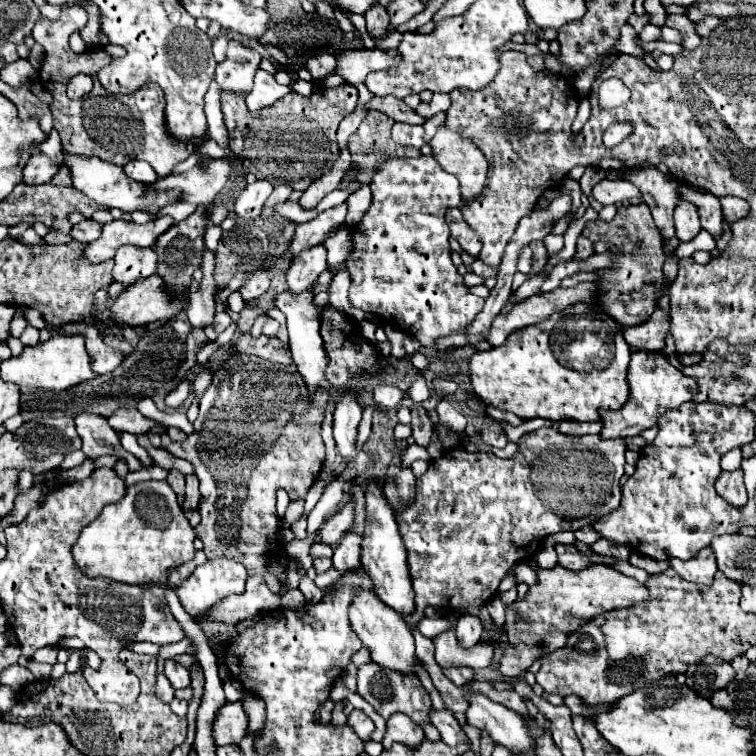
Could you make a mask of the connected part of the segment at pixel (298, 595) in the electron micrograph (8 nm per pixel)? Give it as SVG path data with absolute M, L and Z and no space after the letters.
M298 588L291 589L291 592L285 592L285 594L281 594L282 608L297 610L304 607L305 604L306 600L304 595Z

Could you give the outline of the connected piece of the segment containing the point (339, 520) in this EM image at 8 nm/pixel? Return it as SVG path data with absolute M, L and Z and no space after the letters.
M353 502L345 504L335 516L331 516L319 530L319 540L321 542L339 542L343 532L349 530L349 526L353 524Z

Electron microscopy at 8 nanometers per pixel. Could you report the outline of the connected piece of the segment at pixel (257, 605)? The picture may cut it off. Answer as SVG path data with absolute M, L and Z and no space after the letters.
M249 576L247 588L241 594L231 594L223 600L219 600L215 606L201 612L197 618L193 618L197 624L225 624L235 626L243 620L255 618L259 612L269 612L279 606L279 594L273 594L263 578Z

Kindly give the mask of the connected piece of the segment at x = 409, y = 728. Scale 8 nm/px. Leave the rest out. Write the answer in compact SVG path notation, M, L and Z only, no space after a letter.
M393 714L387 720L387 734L383 738L383 748L391 748L391 742L401 742L409 748L417 748L425 740L425 732L415 722L409 722L405 714Z

